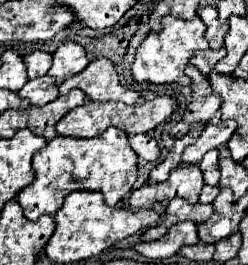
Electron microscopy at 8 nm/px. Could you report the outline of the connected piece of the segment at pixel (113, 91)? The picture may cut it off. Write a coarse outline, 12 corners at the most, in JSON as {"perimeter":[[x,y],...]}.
{"perimeter":[[107,58],[93,60],[59,92],[83,90],[91,100],[135,104],[139,92],[119,84]]}

